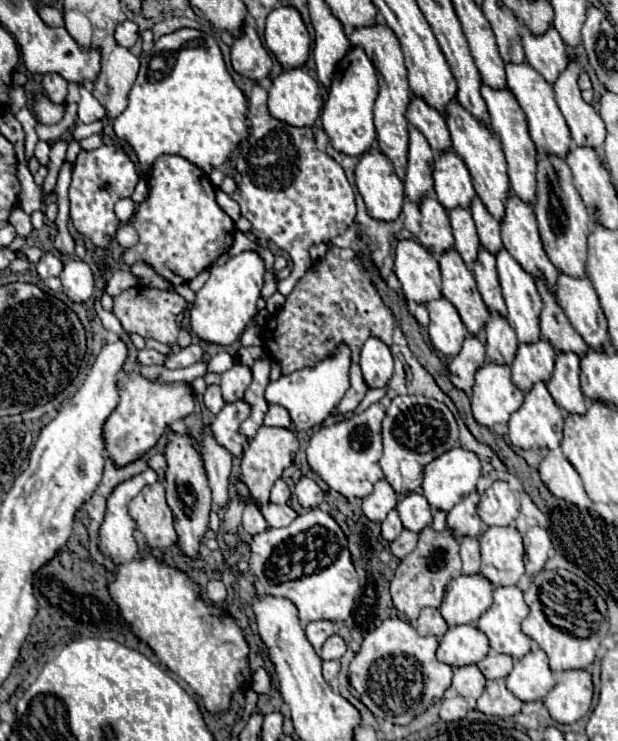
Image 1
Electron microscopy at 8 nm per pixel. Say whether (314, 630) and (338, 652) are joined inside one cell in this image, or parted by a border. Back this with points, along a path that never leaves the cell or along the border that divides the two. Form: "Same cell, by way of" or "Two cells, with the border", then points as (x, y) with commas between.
Two cells, with the border (319, 653), (321, 652), (324, 642), (326, 642), (326, 640), (330, 638), (330, 636), (333, 636), (337, 631)

